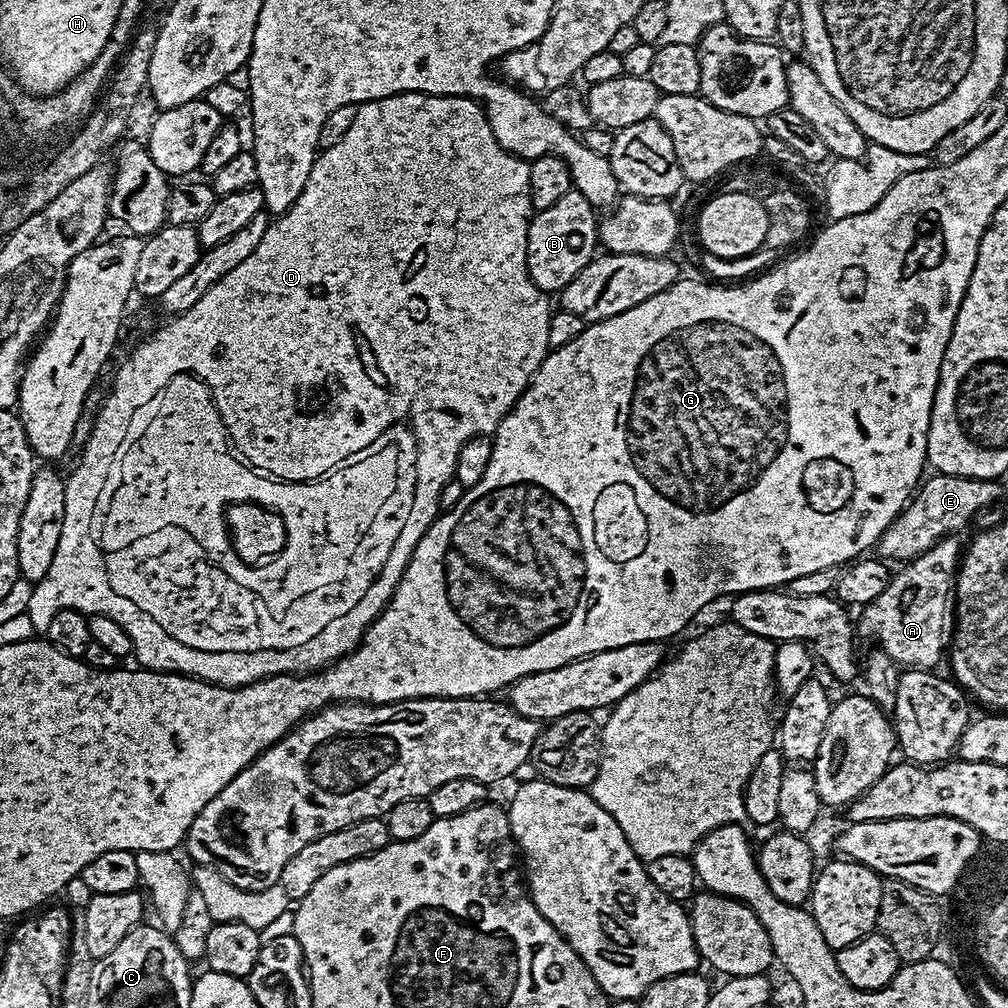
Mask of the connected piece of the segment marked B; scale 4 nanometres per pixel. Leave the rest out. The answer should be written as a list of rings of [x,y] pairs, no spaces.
[[[581,192],[562,194],[554,206],[536,212],[528,223],[526,266],[534,283],[543,292],[558,294],[598,252],[598,212]]]

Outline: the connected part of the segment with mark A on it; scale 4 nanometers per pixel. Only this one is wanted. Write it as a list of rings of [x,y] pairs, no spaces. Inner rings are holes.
[[[955,535],[942,536],[893,575],[888,588],[862,608],[864,624],[876,635],[875,643],[897,665],[935,669],[950,648],[956,614],[956,573],[962,544]]]

